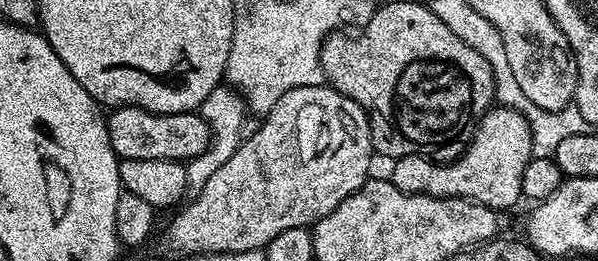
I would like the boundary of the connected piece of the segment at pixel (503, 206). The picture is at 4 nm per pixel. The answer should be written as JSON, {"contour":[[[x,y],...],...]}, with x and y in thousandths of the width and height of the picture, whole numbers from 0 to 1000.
{"contour":[[[846,406],[823,410],[799,464],[779,582],[766,613],[729,621],[711,598],[671,598],[651,663],[651,686],[664,728],[697,743],[699,751],[769,751],[774,766],[794,766],[829,805],[849,805],[871,766],[871,682],[878,667],[878,636],[890,609],[888,506],[881,460],[868,429]]]}

